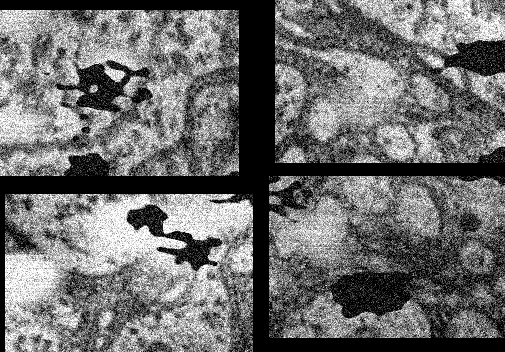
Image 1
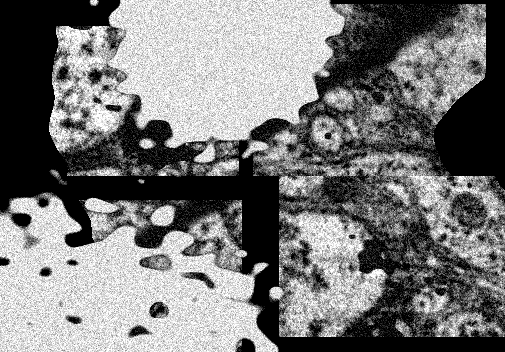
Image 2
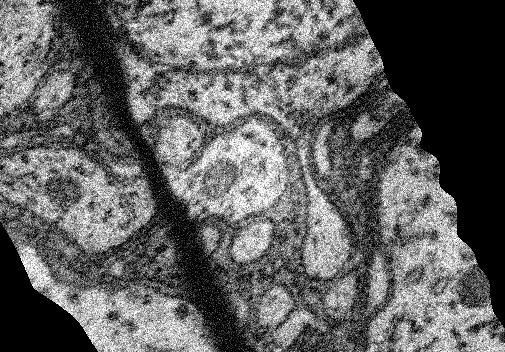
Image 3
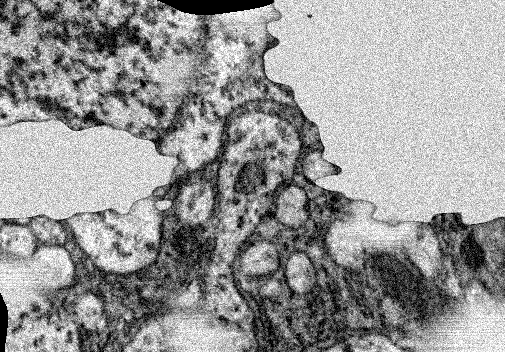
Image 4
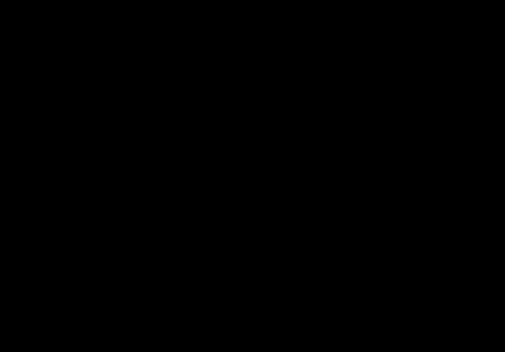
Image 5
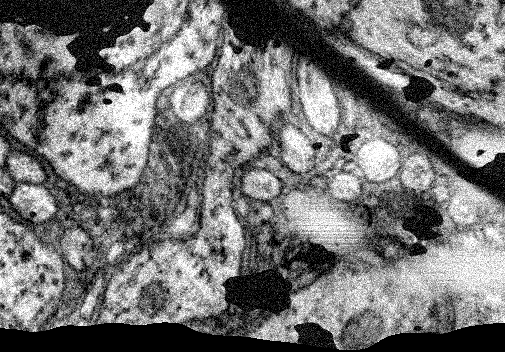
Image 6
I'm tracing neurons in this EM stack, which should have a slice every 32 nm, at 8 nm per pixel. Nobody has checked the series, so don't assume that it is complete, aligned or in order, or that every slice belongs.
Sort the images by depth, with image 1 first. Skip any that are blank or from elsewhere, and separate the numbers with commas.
1, 2, 3, 4, 6

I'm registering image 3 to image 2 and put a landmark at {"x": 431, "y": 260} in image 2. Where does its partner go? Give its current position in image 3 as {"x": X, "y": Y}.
{"x": 65, "y": 130}

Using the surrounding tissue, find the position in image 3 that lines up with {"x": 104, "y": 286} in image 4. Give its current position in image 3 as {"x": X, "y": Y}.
{"x": 86, "y": 90}

